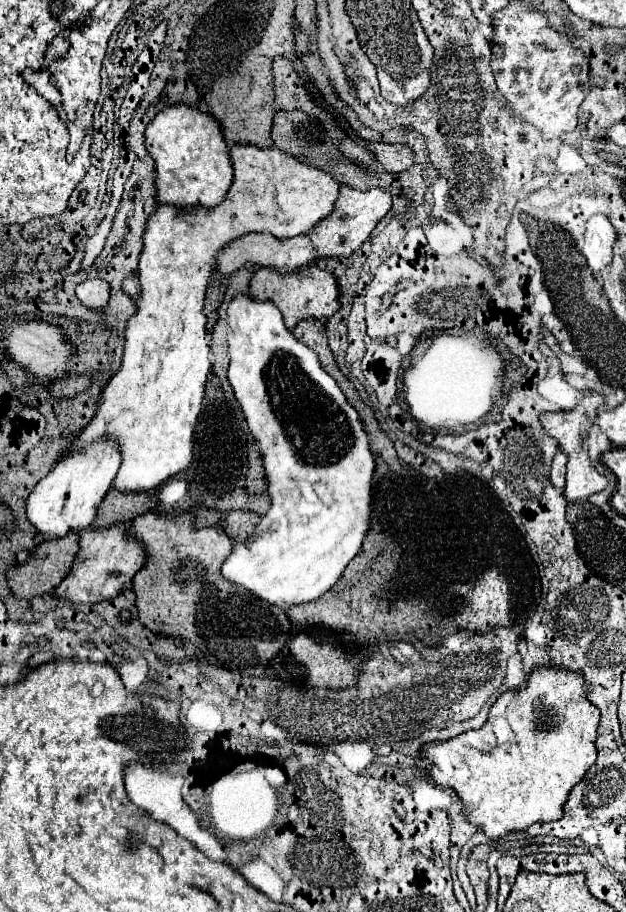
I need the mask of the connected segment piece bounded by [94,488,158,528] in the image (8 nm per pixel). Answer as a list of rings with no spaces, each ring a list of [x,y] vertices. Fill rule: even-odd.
[[[110,488],[102,506],[98,508],[98,518],[94,520],[98,528],[112,526],[116,522],[134,520],[136,516],[152,510],[158,500],[148,492],[120,492]]]

